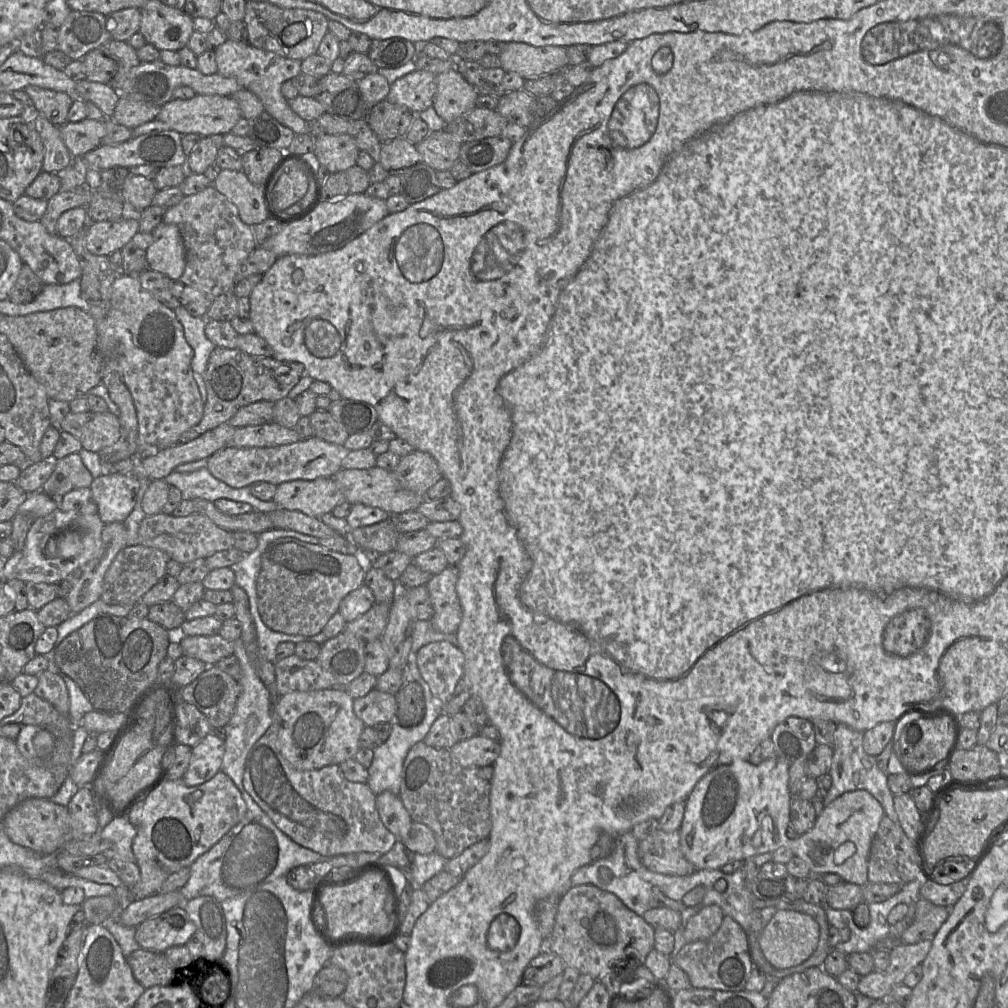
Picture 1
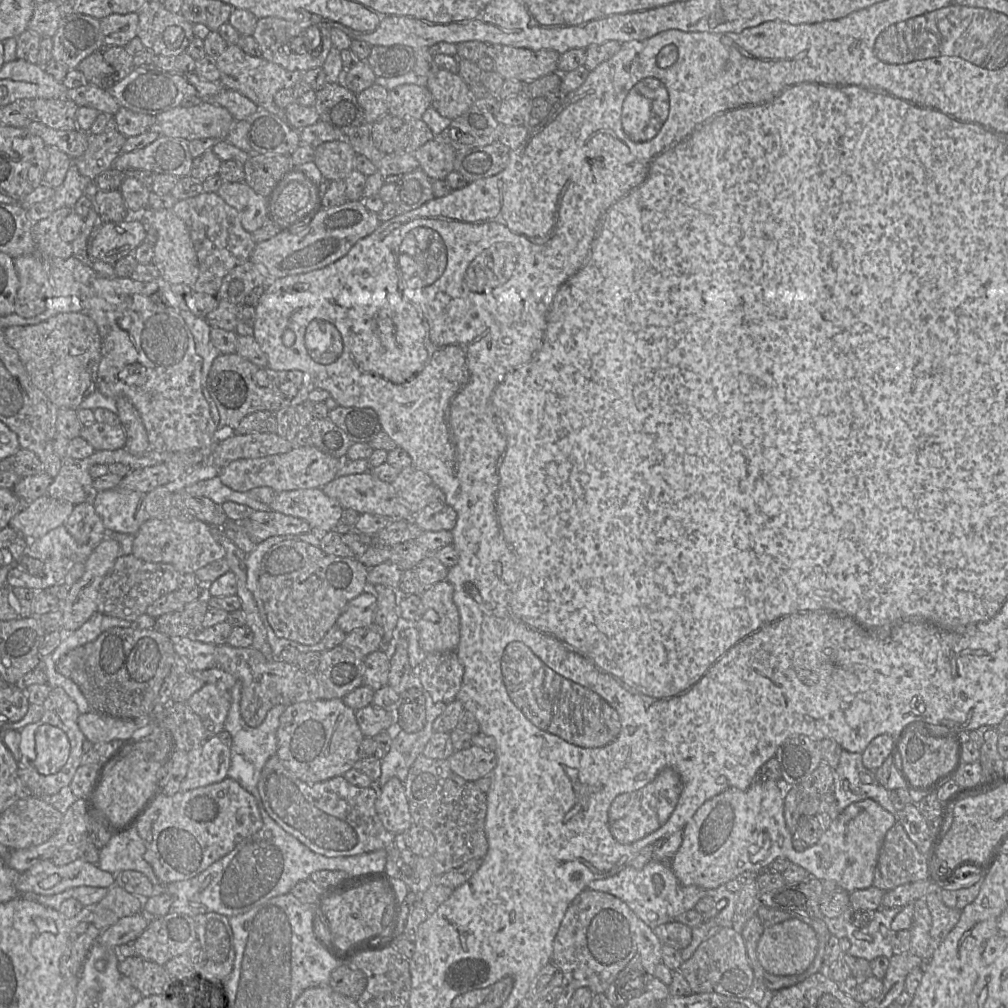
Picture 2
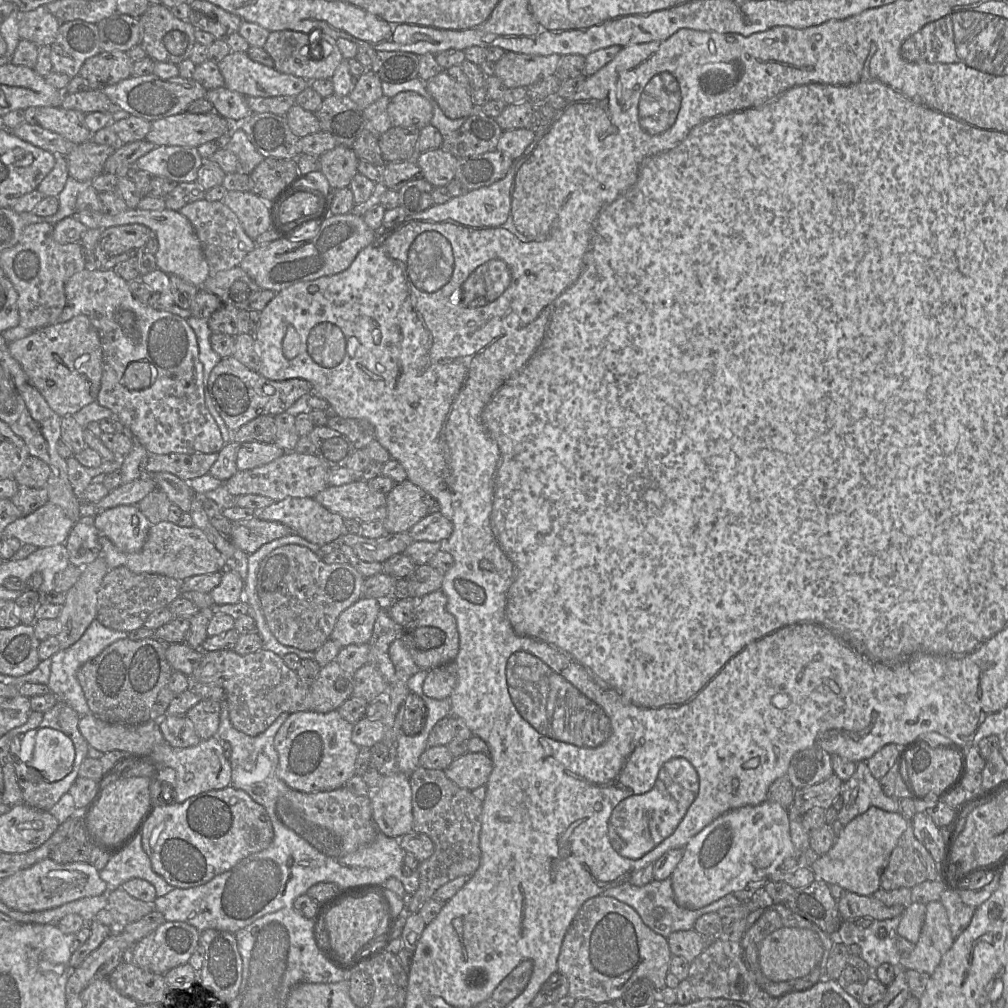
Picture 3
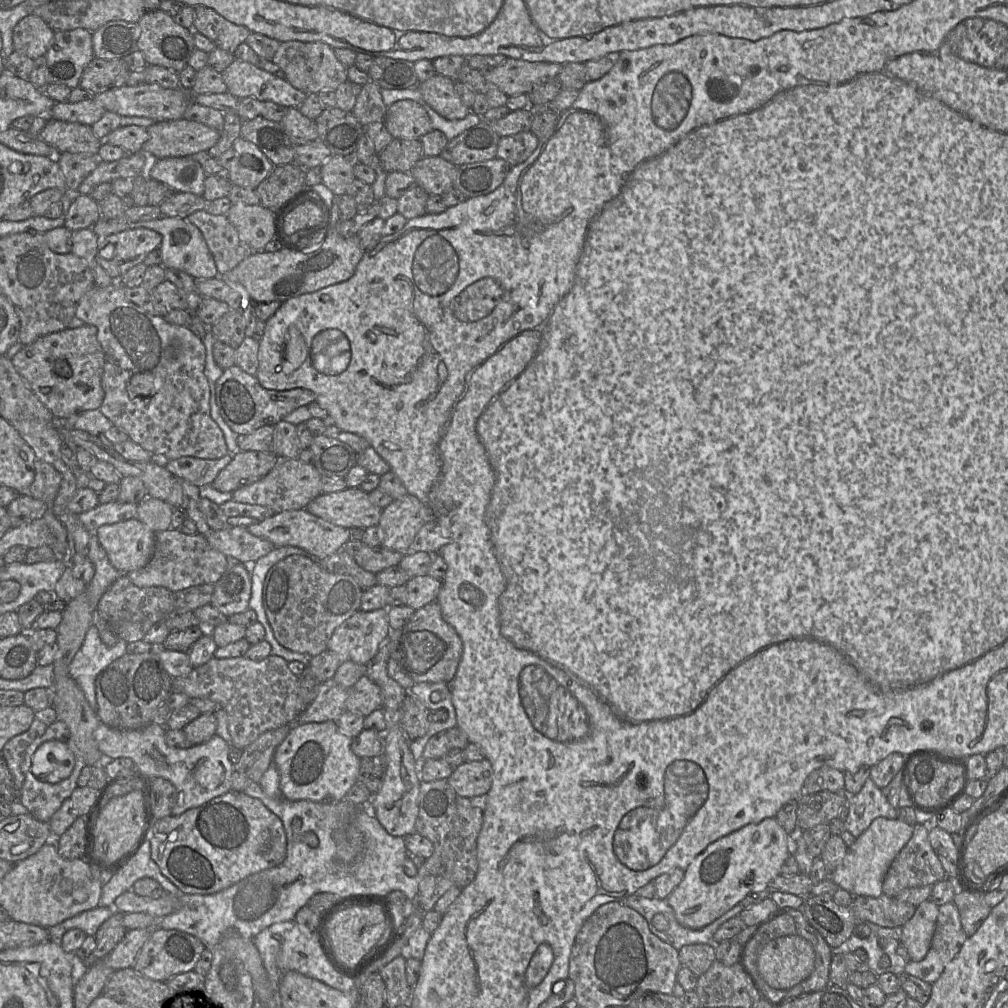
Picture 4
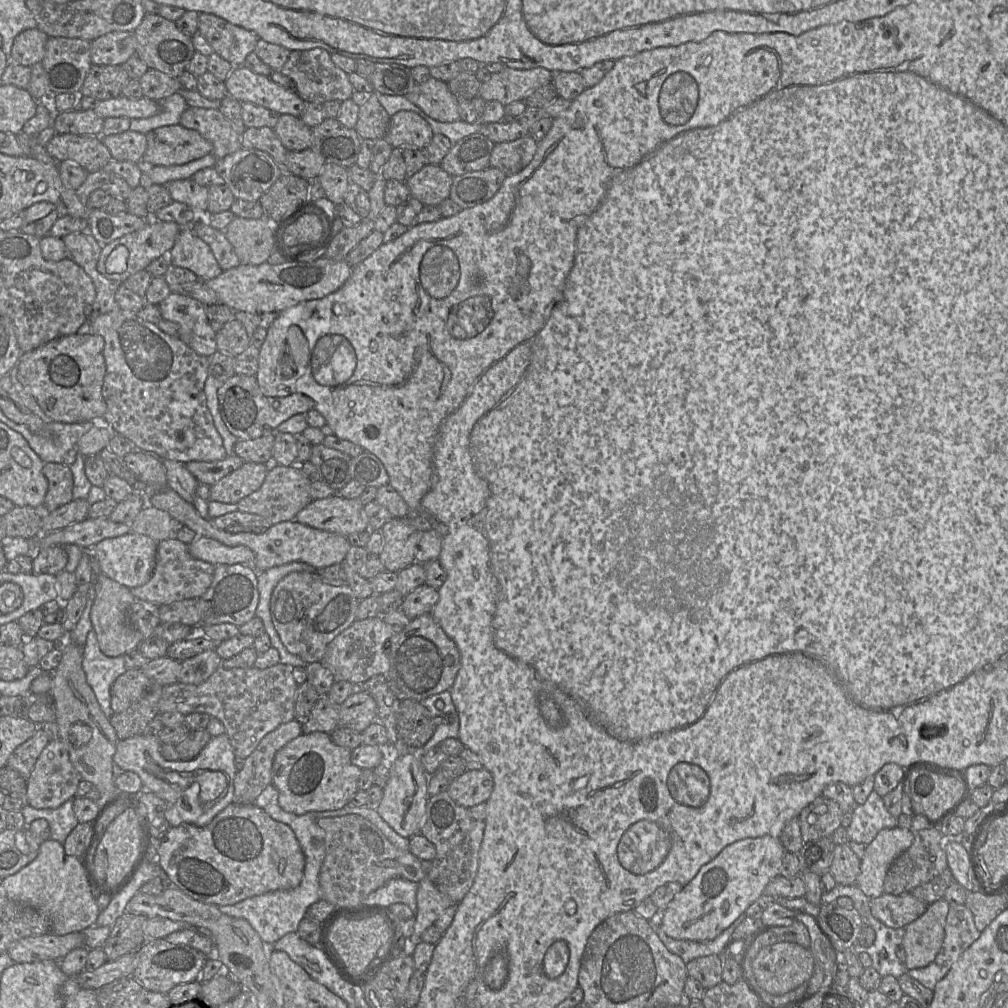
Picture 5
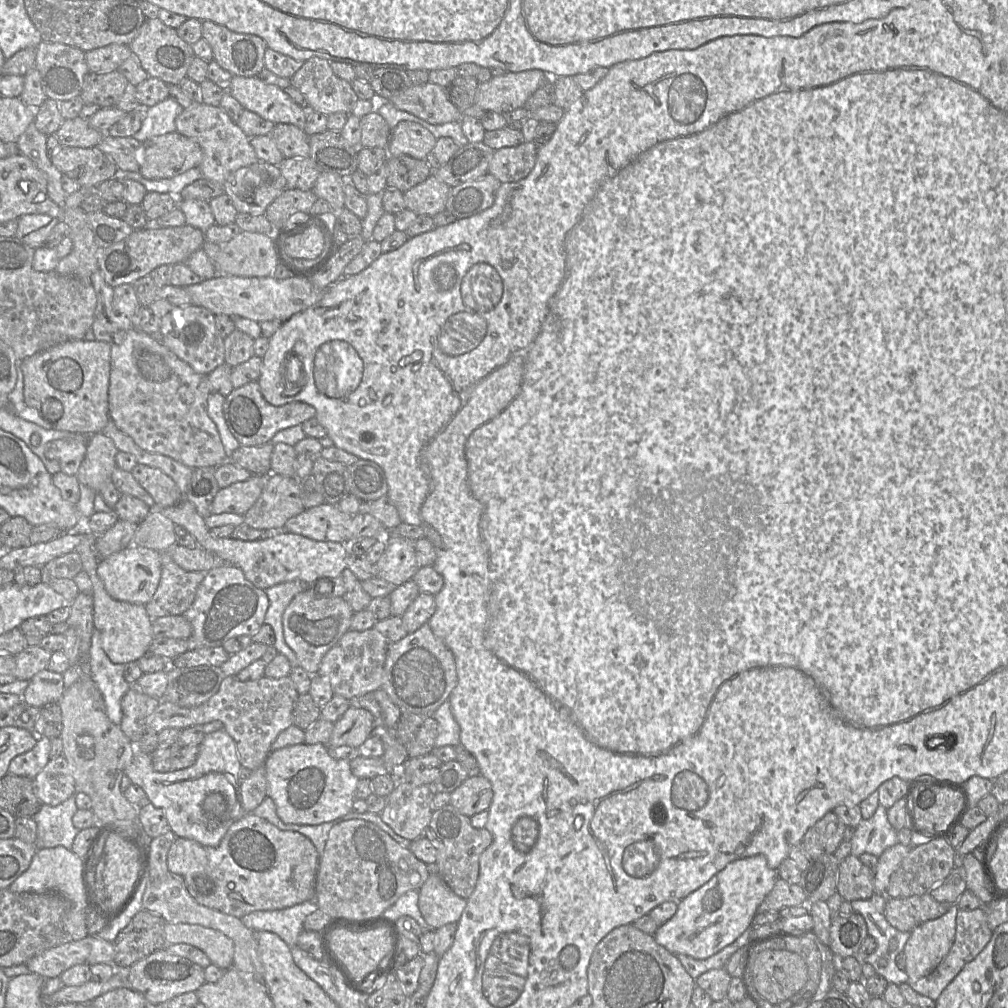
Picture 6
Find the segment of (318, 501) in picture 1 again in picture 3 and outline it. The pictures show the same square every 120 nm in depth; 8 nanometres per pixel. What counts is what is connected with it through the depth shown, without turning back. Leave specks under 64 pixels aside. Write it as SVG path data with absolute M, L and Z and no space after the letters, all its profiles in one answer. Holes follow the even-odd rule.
M314 497L286 498L273 502L267 508L255 513L262 520L276 521L286 525L292 533L305 540L323 546L333 541L340 541L344 535L343 518L321 505Z

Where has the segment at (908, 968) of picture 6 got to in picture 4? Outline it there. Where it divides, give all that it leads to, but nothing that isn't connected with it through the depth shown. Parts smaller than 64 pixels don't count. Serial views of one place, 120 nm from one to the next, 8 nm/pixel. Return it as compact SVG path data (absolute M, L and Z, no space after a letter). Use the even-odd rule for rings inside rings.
M926 900L916 906L914 915L902 926L901 943L906 947L911 961L921 961L928 953L936 929L939 906Z

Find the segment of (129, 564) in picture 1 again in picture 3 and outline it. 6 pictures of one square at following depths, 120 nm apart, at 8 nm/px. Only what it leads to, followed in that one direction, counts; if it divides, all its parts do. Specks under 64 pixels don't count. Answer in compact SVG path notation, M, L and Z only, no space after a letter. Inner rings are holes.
M126 566L109 570L98 591L96 620L106 628L127 633L144 627L146 619L154 611L168 607L180 596L181 582L157 574L136 574L131 572Z

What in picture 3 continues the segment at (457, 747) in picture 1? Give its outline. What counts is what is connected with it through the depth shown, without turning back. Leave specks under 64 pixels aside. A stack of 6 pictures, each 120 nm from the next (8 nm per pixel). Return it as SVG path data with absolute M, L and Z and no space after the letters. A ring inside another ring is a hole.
M467 752L453 759L444 772L459 787L473 791L486 785L492 769L493 762L490 755Z

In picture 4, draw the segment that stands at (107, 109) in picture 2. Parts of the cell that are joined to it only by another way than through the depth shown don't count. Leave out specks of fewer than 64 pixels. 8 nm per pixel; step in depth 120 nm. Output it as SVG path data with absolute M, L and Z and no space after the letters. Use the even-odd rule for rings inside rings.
M85 100L77 103L59 102L55 103L50 112L50 117L65 121L76 122L92 126L99 121L107 110L93 100Z

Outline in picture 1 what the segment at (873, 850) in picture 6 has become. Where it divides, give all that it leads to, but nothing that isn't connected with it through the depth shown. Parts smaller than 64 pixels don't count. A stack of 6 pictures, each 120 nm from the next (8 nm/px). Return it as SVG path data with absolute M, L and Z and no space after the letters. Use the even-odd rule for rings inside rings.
M837 724L832 749L833 756L829 771L832 778L832 785L825 796L824 806L830 804L843 793L865 790L881 804L885 815L888 816L896 826L901 826L894 808L894 795L888 787L888 774L878 767L876 757L868 755L864 751L863 732L854 730L845 724Z

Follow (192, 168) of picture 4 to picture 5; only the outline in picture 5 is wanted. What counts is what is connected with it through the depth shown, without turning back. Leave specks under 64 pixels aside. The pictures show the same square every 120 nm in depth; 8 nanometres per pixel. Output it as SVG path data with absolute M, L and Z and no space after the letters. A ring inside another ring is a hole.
M193 179L174 180L166 184L172 200L184 203L199 216L207 214L208 188L197 184Z

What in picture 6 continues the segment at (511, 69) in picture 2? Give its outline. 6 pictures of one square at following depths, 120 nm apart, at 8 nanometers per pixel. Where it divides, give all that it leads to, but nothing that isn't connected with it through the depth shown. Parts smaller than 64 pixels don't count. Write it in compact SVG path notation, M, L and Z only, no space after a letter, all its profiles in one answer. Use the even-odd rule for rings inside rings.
M541 70L506 72L478 84L475 104L484 111L507 113L525 107L530 95L550 78Z

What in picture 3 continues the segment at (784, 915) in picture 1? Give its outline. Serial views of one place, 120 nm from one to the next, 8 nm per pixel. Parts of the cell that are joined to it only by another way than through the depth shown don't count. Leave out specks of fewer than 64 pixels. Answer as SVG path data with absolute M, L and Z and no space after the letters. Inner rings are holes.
M783 926L763 939L758 951L758 963L765 977L782 982L808 975L820 963L822 953L822 944L815 932Z

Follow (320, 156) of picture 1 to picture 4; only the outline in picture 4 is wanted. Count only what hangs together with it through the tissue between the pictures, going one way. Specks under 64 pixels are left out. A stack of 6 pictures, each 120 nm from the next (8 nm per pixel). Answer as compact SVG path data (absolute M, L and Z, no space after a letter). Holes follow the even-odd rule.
M340 155L331 156L320 166L322 183L335 196L347 193L355 179L354 160Z

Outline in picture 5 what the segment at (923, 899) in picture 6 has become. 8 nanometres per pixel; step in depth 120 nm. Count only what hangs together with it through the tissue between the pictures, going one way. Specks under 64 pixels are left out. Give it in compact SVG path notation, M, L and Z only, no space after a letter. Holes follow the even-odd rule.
M884 893L870 900L872 915L884 925L894 929L904 928L918 919L928 905L911 893L901 895Z

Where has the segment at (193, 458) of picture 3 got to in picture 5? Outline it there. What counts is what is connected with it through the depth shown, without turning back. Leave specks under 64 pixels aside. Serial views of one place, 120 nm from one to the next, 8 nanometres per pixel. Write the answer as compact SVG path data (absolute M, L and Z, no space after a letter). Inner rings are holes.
M235 454L214 462L191 461L185 464L190 473L199 483L214 485L223 477L240 468L244 461Z

